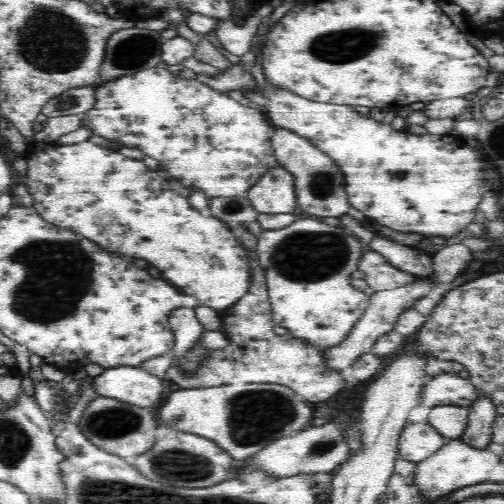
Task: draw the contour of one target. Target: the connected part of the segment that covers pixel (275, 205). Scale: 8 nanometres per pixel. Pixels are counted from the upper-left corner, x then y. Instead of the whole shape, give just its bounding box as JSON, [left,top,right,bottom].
[247,166,299,214]

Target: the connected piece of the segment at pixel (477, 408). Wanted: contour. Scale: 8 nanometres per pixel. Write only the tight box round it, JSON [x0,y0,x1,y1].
[460,394,497,448]

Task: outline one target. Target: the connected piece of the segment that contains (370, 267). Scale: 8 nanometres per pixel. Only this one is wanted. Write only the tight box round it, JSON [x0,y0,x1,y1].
[358,248,418,293]

